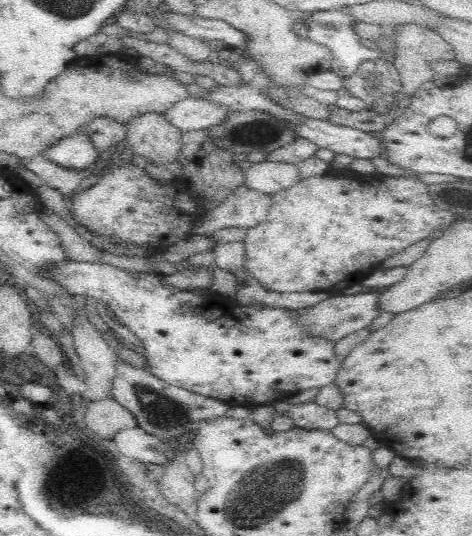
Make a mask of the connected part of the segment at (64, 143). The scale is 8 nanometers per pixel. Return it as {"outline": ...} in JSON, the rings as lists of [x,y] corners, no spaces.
{"outline":[[[80,131],[56,141],[41,155],[62,167],[84,171],[93,167],[99,154],[87,132]]]}

